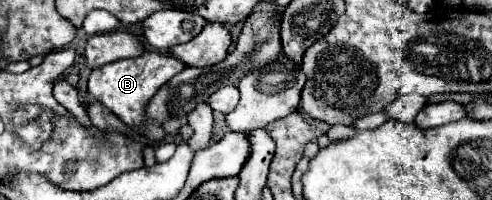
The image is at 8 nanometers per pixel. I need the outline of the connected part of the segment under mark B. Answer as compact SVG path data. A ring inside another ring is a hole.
M158 51L142 53L134 59L120 59L114 63L108 63L106 67L100 67L98 71L90 73L88 79L88 95L102 103L108 111L112 111L120 121L130 125L144 123L144 107L150 101L150 97L174 75L178 75L186 65L172 55L162 55Z

